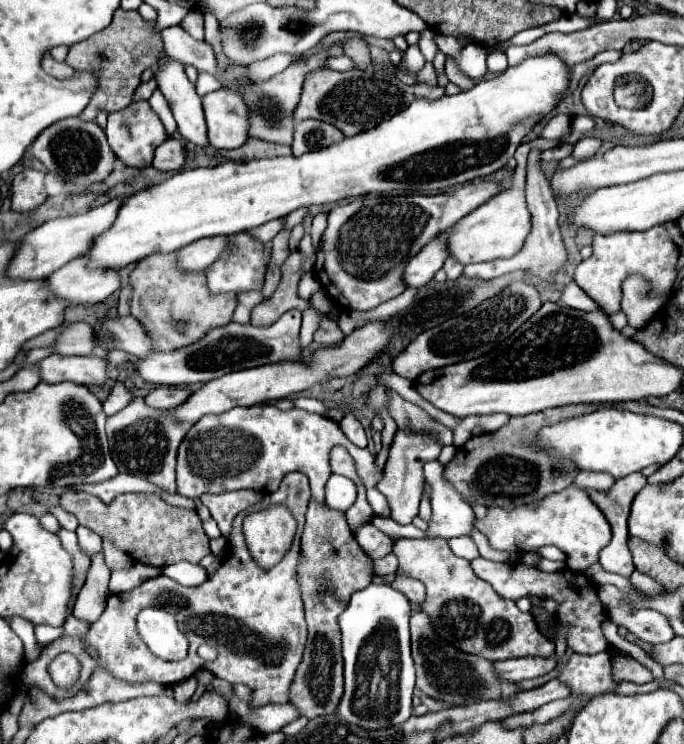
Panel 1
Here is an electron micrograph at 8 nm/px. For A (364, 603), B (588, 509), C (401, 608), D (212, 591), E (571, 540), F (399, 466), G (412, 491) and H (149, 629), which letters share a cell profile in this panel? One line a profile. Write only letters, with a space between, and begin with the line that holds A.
A C
B E
D
F G
H

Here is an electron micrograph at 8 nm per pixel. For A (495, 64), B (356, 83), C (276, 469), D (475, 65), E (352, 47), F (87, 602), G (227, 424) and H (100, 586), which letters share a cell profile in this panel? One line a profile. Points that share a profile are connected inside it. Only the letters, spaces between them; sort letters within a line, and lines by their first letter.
A
B
C G
D
E
F H

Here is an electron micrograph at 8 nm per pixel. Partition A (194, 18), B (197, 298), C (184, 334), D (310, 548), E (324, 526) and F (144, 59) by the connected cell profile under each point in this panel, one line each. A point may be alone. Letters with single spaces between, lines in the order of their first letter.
A
B C
D E
F

